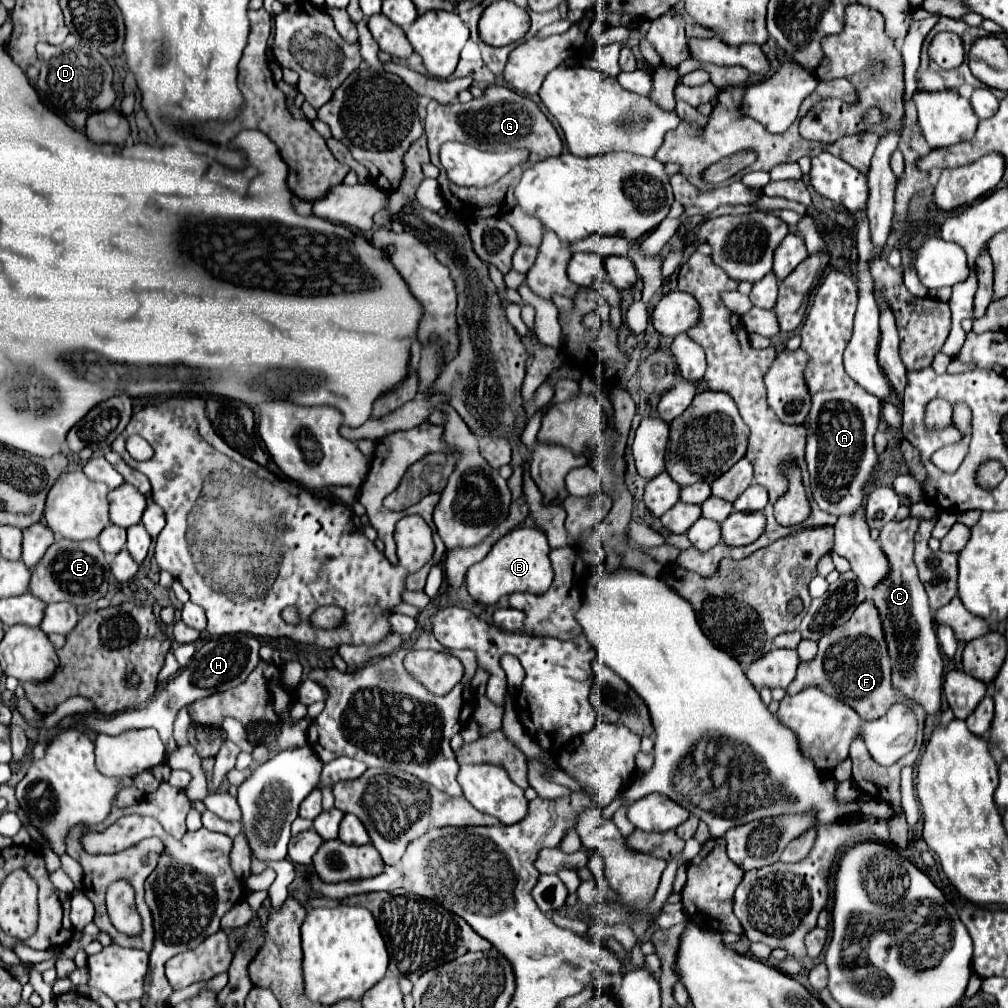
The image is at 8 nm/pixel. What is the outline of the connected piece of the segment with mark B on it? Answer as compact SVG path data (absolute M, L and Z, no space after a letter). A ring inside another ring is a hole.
M517 527L509 535L499 539L483 561L469 567L465 579L467 591L475 601L485 605L495 605L501 597L511 595L515 591L545 593L553 583L553 569L547 555L549 543L541 529Z

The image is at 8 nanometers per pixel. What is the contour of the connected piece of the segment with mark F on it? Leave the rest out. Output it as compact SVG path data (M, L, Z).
M865 601L857 605L855 613L847 623L835 627L831 633L819 639L819 651L815 659L799 663L797 677L787 687L787 693L795 695L805 687L815 685L821 691L839 697L843 703L855 709L861 719L873 721L885 715L891 705L905 701L905 697L901 697L899 691L893 691L889 683L889 675L891 675L891 667L889 667L889 655L885 651L881 621L873 603Z

